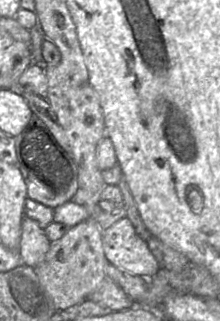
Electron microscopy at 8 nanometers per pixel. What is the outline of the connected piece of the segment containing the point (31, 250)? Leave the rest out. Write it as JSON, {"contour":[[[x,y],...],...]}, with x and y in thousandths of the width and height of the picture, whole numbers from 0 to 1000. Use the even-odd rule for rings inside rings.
{"contour":[[[105,676],[86,766],[100,822],[168,832],[200,810],[227,760],[200,713],[164,688]]]}

